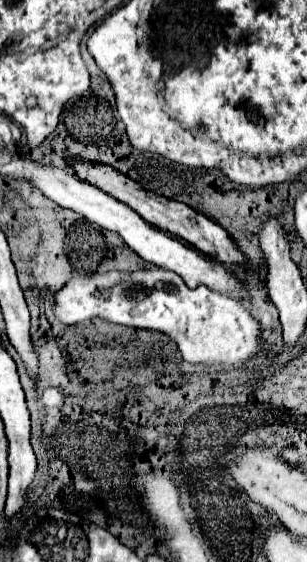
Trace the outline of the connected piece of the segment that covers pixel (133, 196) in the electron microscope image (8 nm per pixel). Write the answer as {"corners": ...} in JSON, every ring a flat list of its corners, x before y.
{"corners":[[73,162,75,166,75,172,81,180,87,180,89,184,101,188,103,192,111,194,113,198,117,198,119,202,127,204,129,208,133,208,143,220,147,220,149,224,157,226,159,230,163,232,169,232,173,236,179,236,181,240,189,242,191,246,195,246,197,250,201,250,203,254,223,262,223,264,231,264,231,262,243,262,245,258,241,256,241,252,235,248,235,244,231,242,231,238,227,236,227,232,215,224,213,220,207,220,203,214,195,212,193,208,189,208,187,204,183,202,175,202,175,200,169,200,165,196,159,196,159,194,153,194,149,190,145,190,141,184,129,180,127,176,119,174,117,170,109,168,109,166,101,166,101,164,91,164,91,162]]}

